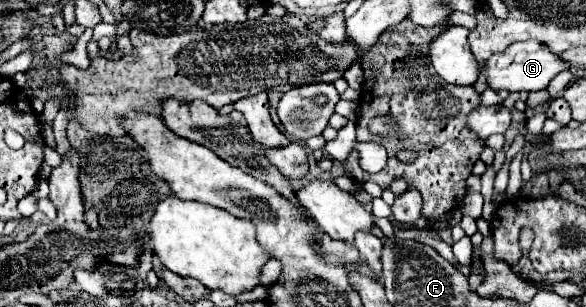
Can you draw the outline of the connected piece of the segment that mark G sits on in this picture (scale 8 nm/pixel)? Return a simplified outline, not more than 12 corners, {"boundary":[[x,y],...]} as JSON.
{"boundary":[[537,40],[493,54],[481,74],[499,92],[543,90],[569,66]]}

